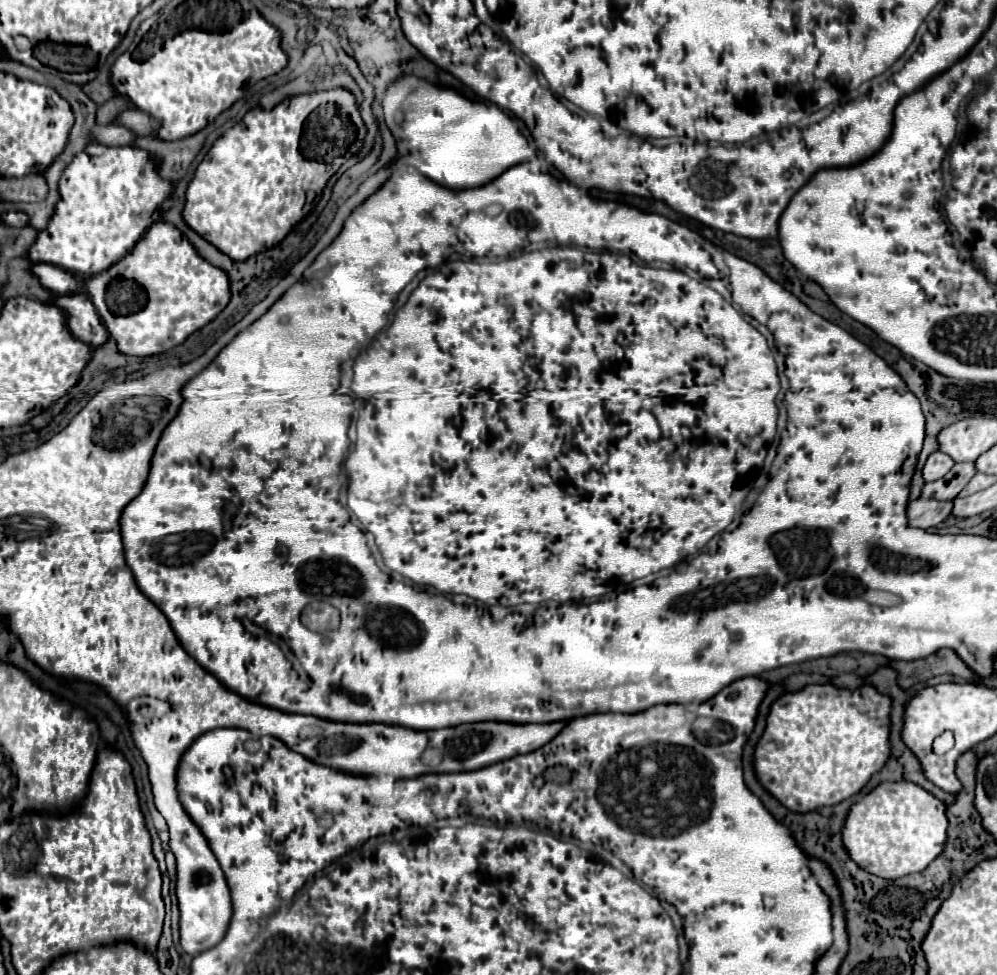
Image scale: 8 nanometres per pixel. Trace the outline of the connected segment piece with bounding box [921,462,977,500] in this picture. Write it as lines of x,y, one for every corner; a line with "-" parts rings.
955,464
949,474
945,474
937,482
927,482
921,496
923,498
935,498
935,500
953,500
967,484
969,480
977,474
975,464

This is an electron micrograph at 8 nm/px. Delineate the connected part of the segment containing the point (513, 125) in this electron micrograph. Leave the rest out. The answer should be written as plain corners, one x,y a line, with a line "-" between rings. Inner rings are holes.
403,76
389,84
383,112
393,136
401,142
403,162
413,164
421,174
451,190
485,186
501,172
537,154
519,130
519,124
495,104
471,102
453,90
433,86
417,76

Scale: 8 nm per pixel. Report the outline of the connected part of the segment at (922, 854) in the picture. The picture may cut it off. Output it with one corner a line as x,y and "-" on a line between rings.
889,782
857,802
843,824
843,844
849,856
867,872
881,878
901,878
921,872
933,862
947,838
945,804
917,784

